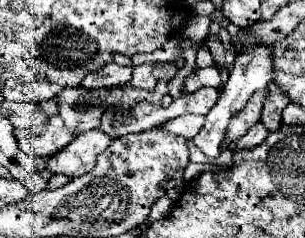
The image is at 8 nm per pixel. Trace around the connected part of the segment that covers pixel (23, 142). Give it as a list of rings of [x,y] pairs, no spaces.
[[[54,115],[48,121],[48,127],[42,135],[20,135],[18,145],[26,155],[50,157],[56,151],[64,149],[72,139],[74,139],[74,135],[64,127],[60,115]]]

